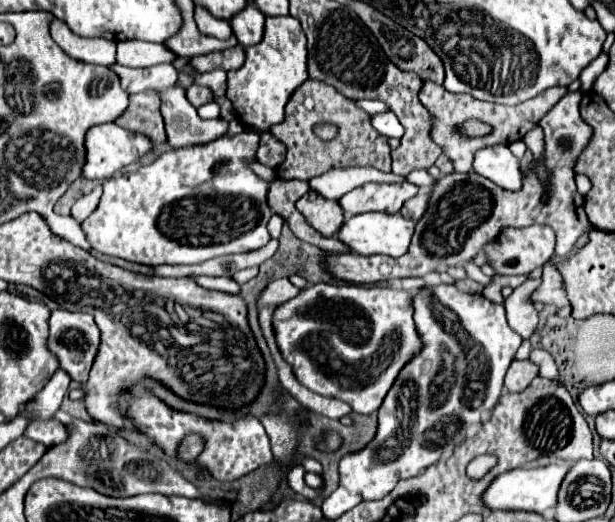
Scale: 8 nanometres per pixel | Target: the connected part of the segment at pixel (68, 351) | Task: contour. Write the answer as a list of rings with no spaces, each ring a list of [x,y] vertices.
[[[53,310],[49,318],[49,338],[47,348],[59,360],[59,366],[71,376],[71,380],[85,384],[89,378],[89,370],[99,346],[99,328],[93,316],[85,312],[69,312],[69,310]]]

